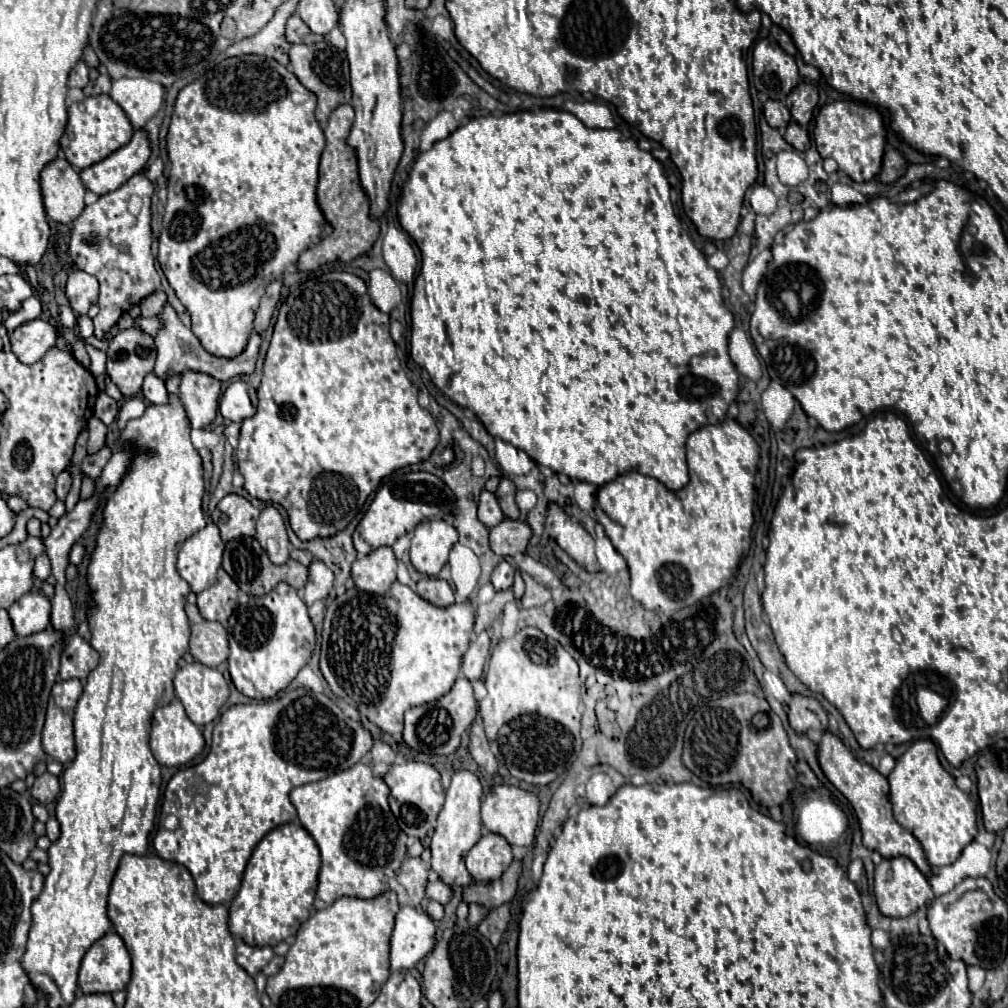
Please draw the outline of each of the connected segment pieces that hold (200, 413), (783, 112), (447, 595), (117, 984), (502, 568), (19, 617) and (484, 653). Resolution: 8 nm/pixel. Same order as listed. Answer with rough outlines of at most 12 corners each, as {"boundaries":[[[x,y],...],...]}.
{"boundaries":[[[180,374],[180,400],[192,428],[218,410],[220,380]],[[778,102],[764,104],[766,122],[784,130],[792,120],[790,110]],[[422,578],[416,592],[430,604],[454,604],[452,588],[440,578]],[[116,932],[86,952],[84,994],[112,994],[130,980],[130,954]],[[502,560],[492,572],[498,592],[512,588],[514,568]],[[28,592],[8,614],[16,636],[50,626],[50,602]],[[488,632],[476,636],[462,658],[462,676],[482,678],[488,654]]]}

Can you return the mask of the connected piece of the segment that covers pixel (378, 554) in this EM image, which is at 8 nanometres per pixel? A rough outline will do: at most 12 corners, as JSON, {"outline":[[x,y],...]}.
{"outline":[[376,548],[352,564],[364,592],[386,594],[396,580],[392,548]]}

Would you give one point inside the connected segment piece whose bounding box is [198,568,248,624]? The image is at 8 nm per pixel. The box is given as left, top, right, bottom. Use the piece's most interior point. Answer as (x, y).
(217, 603)

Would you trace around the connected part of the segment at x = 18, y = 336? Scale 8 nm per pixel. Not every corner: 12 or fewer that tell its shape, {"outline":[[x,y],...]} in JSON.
{"outline":[[36,318],[10,334],[20,362],[36,364],[56,344],[52,324]]}

